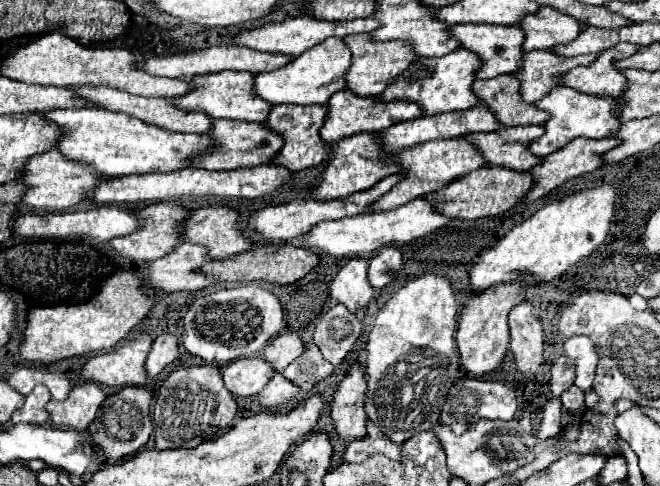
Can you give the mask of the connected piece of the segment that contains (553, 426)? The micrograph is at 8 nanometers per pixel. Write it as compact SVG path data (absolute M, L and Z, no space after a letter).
M551 399L543 409L543 419L537 429L539 439L551 439L561 433L561 401Z

